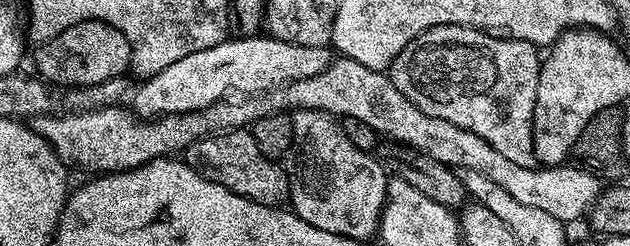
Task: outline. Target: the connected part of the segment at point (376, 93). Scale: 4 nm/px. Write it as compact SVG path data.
M343 56L337 57L318 76L290 82L266 94L216 102L213 106L189 114L165 114L162 118L145 120L131 109L123 110L122 107L117 104L103 106L100 110L82 110L75 114L41 114L31 119L30 125L34 132L38 132L38 136L46 139L54 148L65 166L92 170L88 172L119 172L145 166L155 158L179 155L187 146L209 134L251 127L252 123L267 114L321 110L340 120L362 120L362 124L370 124L377 135L384 137L385 134L392 138L388 140L393 143L409 146L426 156L434 156L434 160L451 166L457 172L474 168L474 172L482 172L494 180L498 188L510 192L518 204L538 208L565 224L578 221L583 214L585 217L602 189L602 182L588 168L576 164L541 168L539 165L523 166L514 164L514 160L506 160L506 156L482 140L482 136L466 128L458 128L458 124L450 124L450 120L430 116L422 112L422 108L410 104L410 100L406 100L406 96L394 88L391 77L385 71L366 68L366 64L358 64L358 60Z

